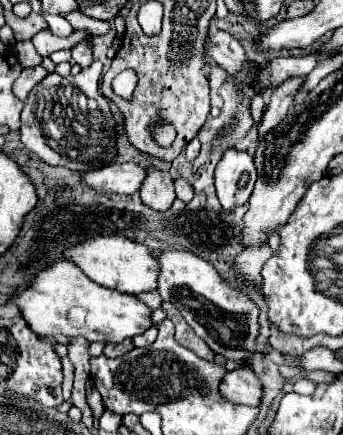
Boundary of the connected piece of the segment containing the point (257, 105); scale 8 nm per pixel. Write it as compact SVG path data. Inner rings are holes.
M260 94L254 95L251 100L250 112L253 120L259 122L266 109L266 104Z

